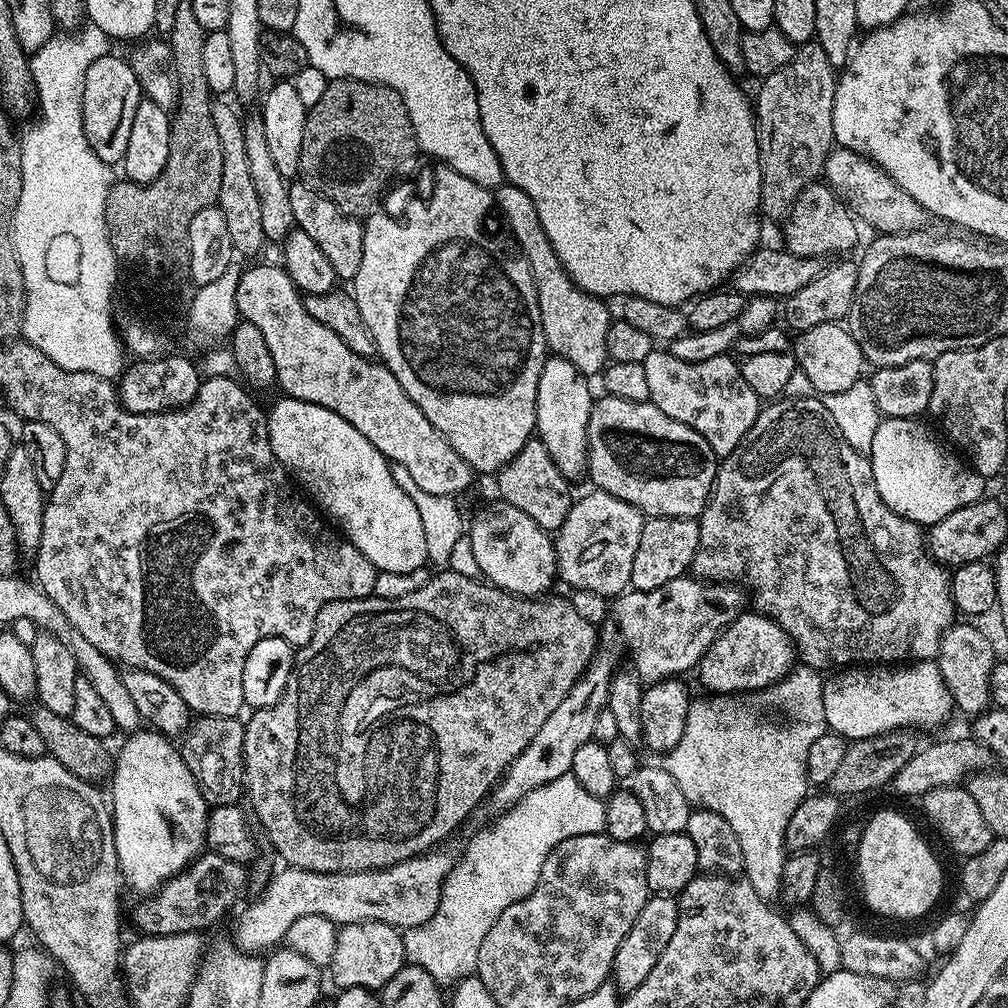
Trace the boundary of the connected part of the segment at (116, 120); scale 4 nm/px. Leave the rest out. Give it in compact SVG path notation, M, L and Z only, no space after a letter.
M109 54L93 62L86 70L86 90L82 94L82 122L84 133L98 158L113 166L119 165L130 142L134 114L142 99L140 83L123 55Z

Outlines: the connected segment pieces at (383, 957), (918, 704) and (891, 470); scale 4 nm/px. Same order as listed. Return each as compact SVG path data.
M367 920L366 922L354 922L353 924L339 925L340 933L338 942L334 945L334 958L330 965L332 980L337 984L337 989L345 988L371 988L373 990L383 990L386 982L398 974L398 970L404 967L404 938L401 929L395 928L393 924L378 922L377 920Z
M918 660L903 666L848 666L837 672L840 672L837 676L829 675L824 681L822 706L826 710L829 729L849 742L881 736L887 732L936 728L954 712L952 695L936 660Z
M916 418L881 419L878 431L874 434L870 459L882 502L915 524L931 526L942 522L946 514L954 514L954 510L962 510L962 506L985 499L986 480L955 451L949 450L943 443L940 445L936 441L935 431L932 433L920 423L924 422Z

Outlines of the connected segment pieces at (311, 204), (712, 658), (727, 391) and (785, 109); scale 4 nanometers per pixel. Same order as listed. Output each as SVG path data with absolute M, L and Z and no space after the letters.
M303 182L289 183L290 206L294 210L294 222L299 231L310 234L314 243L326 254L330 266L334 266L334 274L344 282L350 282L358 274L358 265L362 263L362 242L364 241L364 225L355 216L348 216L330 198L314 191Z
M745 610L738 618L734 618L734 622L726 625L722 634L714 638L714 642L710 642L706 654L700 659L698 673L700 672L701 682L709 688L707 690L709 693L755 694L784 679L792 671L797 660L796 649L792 647L792 639L786 634L786 630L782 630L782 626L775 624L769 616L762 616L755 610Z
M653 350L646 354L643 366L650 403L658 406L666 418L674 418L674 422L698 430L718 458L730 455L758 418L762 398L750 390L731 355L706 358L706 362L682 362L682 358L674 358L671 350Z
M809 42L799 45L794 54L794 58L790 58L790 62L786 62L786 66L782 66L782 70L774 70L774 74L763 77L759 81L760 89L757 90L756 96L754 92L754 111L756 113L756 133L758 134L758 150L760 151L760 165L762 166L762 194L760 195L760 212L765 217L768 216L777 222L783 221L788 215L788 211L794 206L794 202L802 190L806 190L810 185L817 183L824 176L824 163L834 149L834 94L836 93L836 82L838 79L837 69L830 66L830 58L822 51L822 46L815 42Z

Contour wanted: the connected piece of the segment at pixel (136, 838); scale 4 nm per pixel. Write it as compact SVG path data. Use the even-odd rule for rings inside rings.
M137 730L114 756L114 771L110 776L110 811L112 814L112 837L118 854L118 866L125 885L139 894L151 894L172 876L184 871L205 847L204 831L208 825L210 806L200 793L194 774L182 762L180 749L163 732Z

